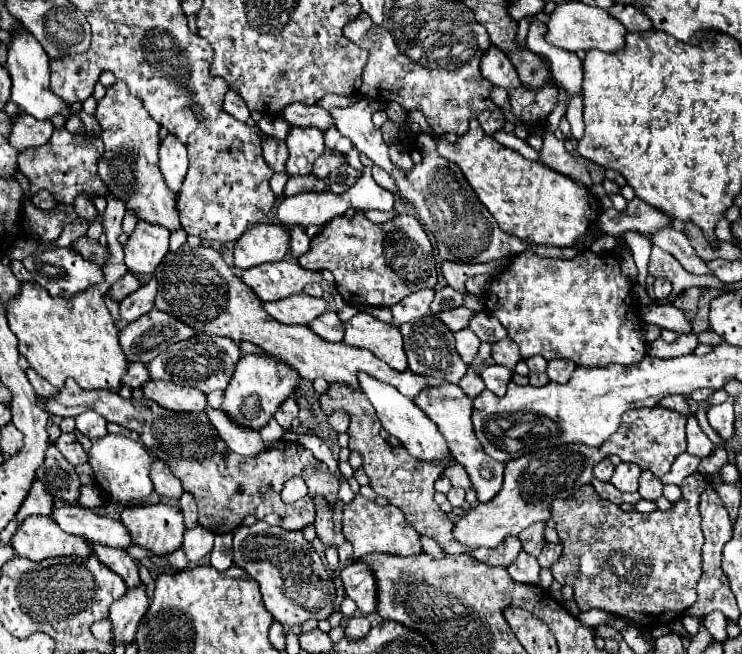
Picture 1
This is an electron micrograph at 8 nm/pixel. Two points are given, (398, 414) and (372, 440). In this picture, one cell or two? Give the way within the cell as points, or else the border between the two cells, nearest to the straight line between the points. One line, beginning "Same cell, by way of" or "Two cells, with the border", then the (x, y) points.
Two cells, with the border (360, 391), (367, 397), (371, 406), (375, 408), (377, 418), (379, 418), (382, 427)

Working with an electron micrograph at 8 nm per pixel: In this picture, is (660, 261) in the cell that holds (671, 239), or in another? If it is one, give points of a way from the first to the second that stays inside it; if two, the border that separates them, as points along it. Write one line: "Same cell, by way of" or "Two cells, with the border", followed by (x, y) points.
Two cells, with the border (652, 245), (672, 254), (677, 259), (677, 262), (691, 274), (711, 274)

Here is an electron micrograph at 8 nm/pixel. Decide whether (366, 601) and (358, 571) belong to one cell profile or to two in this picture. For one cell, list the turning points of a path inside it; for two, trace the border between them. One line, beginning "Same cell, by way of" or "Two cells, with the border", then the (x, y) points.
Same cell, by way of (368, 581)

